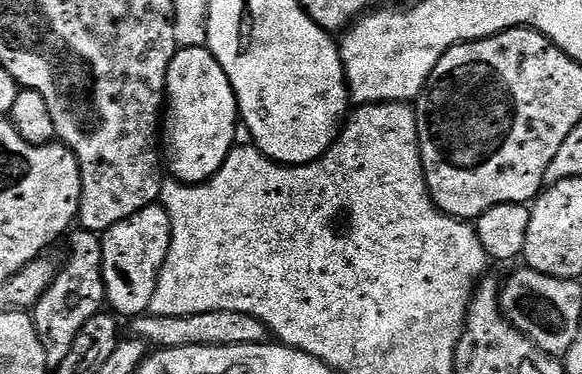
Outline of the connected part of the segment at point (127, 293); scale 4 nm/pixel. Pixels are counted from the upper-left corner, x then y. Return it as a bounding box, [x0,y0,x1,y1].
[100,205,172,317]

